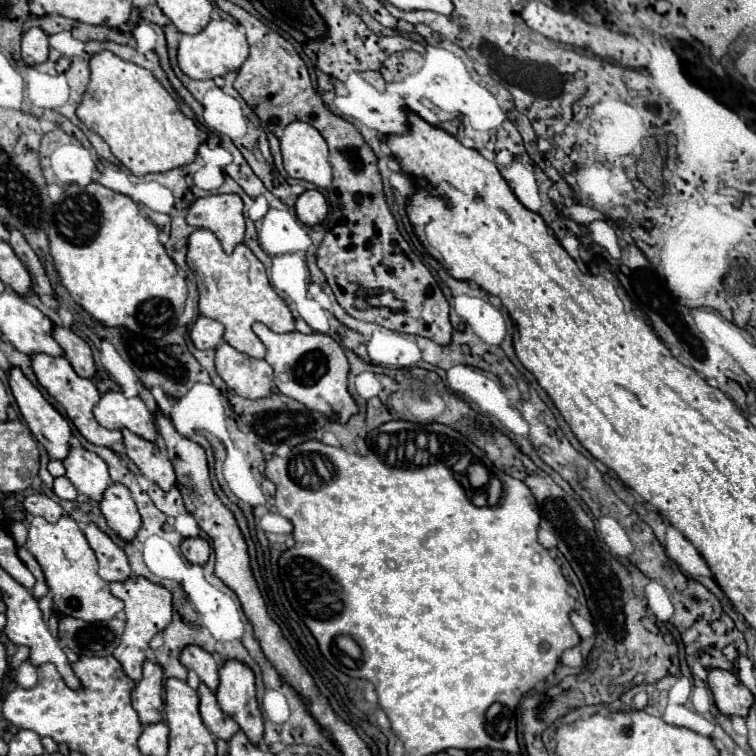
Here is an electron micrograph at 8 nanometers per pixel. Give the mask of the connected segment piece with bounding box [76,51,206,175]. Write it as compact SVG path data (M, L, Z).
M112 51L92 55L90 83L76 115L92 133L108 141L114 157L134 175L164 173L190 165L198 147L206 141L206 133L178 109L172 95L148 69L122 61Z

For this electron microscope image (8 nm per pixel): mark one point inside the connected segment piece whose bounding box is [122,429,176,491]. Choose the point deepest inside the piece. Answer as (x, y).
(149, 457)

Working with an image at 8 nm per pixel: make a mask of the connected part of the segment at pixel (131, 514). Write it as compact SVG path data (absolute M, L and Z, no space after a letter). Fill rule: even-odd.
M110 485L100 501L100 511L106 517L108 527L124 541L132 541L136 537L142 521L136 509L136 503L130 497L130 491L124 485Z

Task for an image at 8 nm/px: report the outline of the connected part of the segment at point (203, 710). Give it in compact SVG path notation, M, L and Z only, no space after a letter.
M204 683L200 685L198 693L200 693L200 715L204 725L216 739L230 741L240 727L236 725L236 721L232 721L232 717L224 715L224 711L218 707L216 695Z

